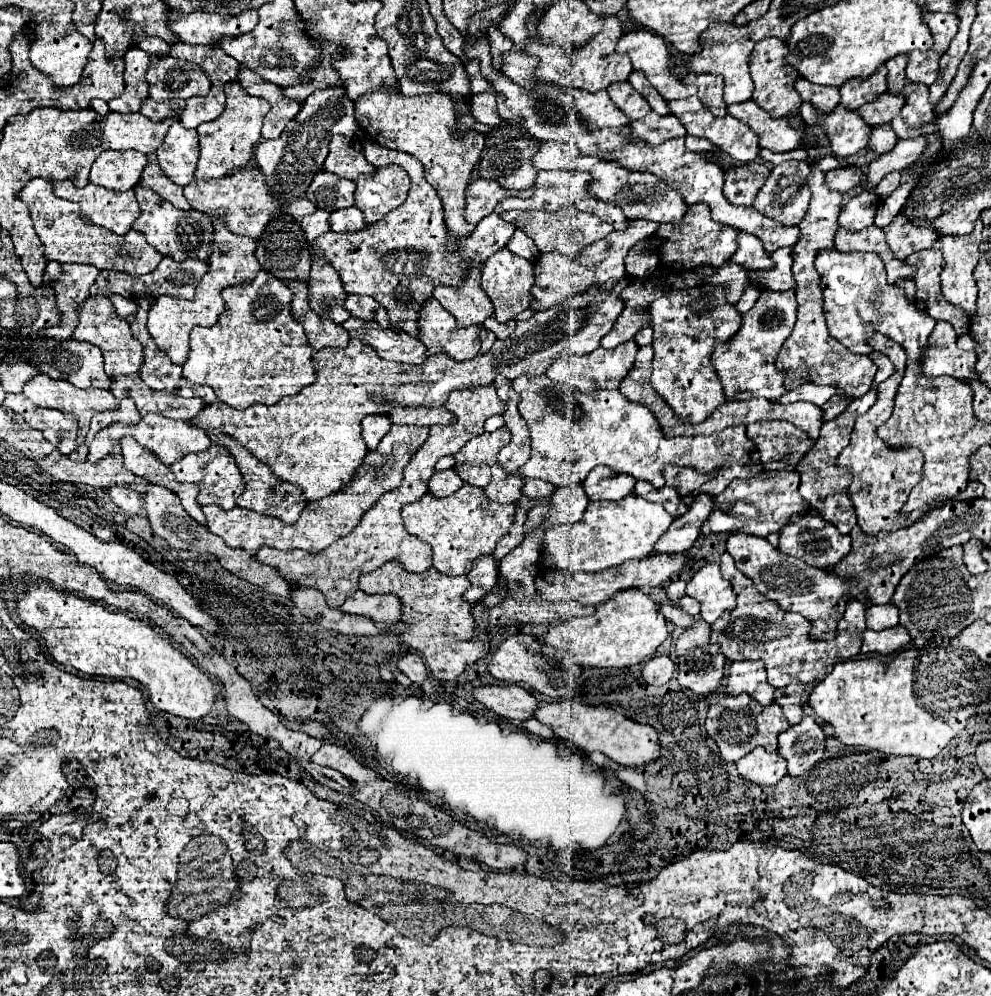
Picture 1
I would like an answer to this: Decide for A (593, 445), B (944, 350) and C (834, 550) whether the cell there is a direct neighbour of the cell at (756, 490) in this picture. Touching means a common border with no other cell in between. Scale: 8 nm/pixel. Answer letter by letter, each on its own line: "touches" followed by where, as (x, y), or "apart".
A: touches (753, 476)
B: apart
C: touches (788, 523)

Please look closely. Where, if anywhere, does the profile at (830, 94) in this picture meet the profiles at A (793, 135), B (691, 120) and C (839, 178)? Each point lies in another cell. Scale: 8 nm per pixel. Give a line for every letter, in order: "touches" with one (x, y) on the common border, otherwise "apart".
A: apart
B: apart
C: apart

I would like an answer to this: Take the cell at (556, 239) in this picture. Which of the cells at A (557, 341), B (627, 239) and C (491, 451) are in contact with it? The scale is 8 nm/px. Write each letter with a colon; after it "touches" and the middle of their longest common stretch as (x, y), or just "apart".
A: apart
B: touches (580, 251)
C: apart

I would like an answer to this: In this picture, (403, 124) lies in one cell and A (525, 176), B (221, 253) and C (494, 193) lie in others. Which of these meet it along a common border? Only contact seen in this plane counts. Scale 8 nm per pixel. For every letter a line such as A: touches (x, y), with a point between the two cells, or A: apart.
A: touches (479, 157)
B: apart
C: touches (465, 204)

